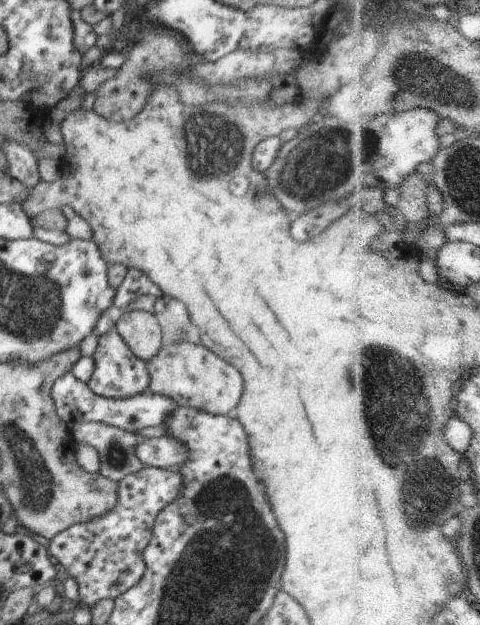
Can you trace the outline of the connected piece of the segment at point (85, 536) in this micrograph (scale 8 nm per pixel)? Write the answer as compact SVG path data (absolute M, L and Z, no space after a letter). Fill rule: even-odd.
M146 466L119 481L119 503L101 518L70 526L46 542L50 556L62 572L75 579L79 605L91 608L102 599L115 600L140 581L145 572L143 551L149 544L156 516L183 488L180 471Z

